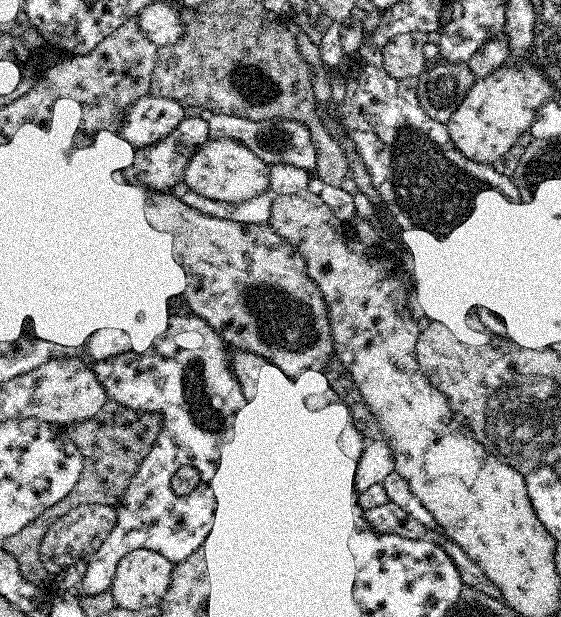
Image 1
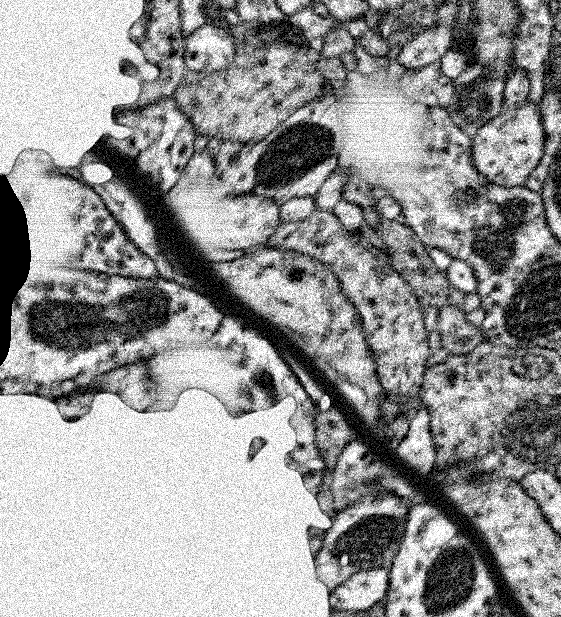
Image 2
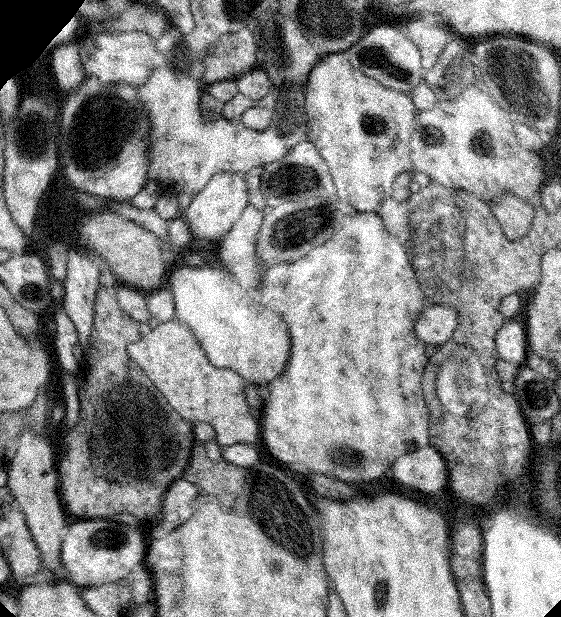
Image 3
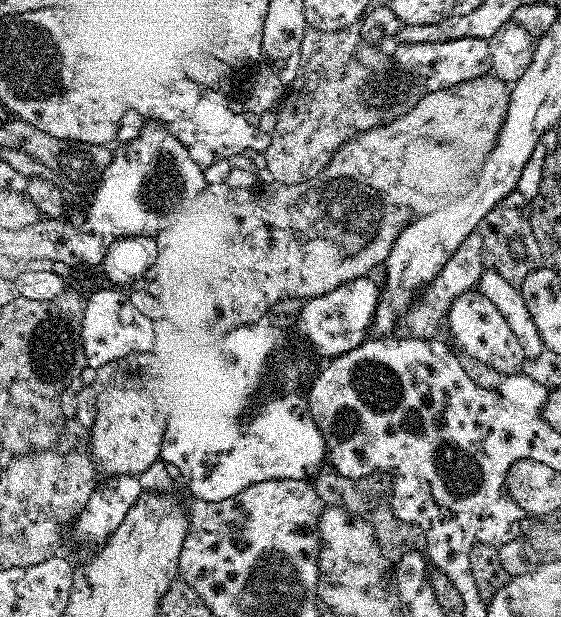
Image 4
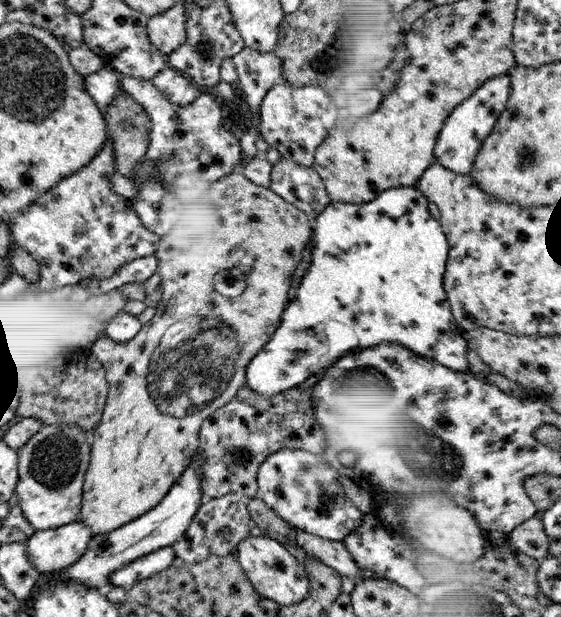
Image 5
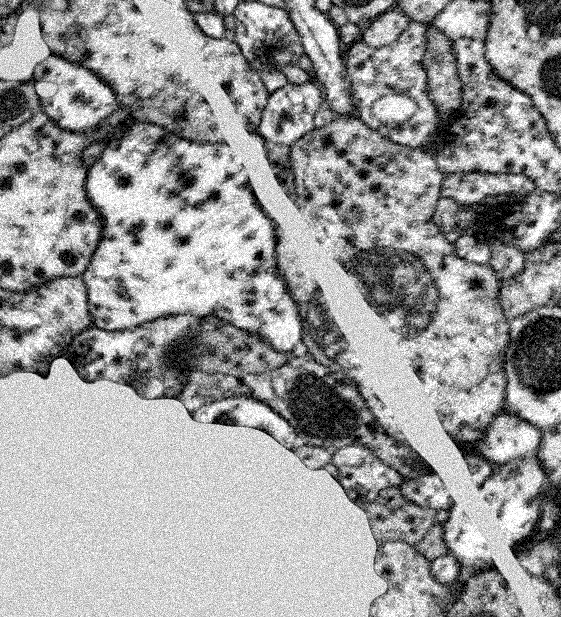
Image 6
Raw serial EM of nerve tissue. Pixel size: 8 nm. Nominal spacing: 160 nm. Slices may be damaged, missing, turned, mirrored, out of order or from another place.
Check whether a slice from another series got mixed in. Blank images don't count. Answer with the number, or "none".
3

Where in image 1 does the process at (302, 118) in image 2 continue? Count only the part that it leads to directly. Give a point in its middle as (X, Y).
(283, 141)

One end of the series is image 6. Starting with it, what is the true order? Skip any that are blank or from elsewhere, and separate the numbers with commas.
6, 5, 4, 1, 2

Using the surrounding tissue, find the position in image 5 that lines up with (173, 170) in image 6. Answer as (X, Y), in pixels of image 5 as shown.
(386, 229)

